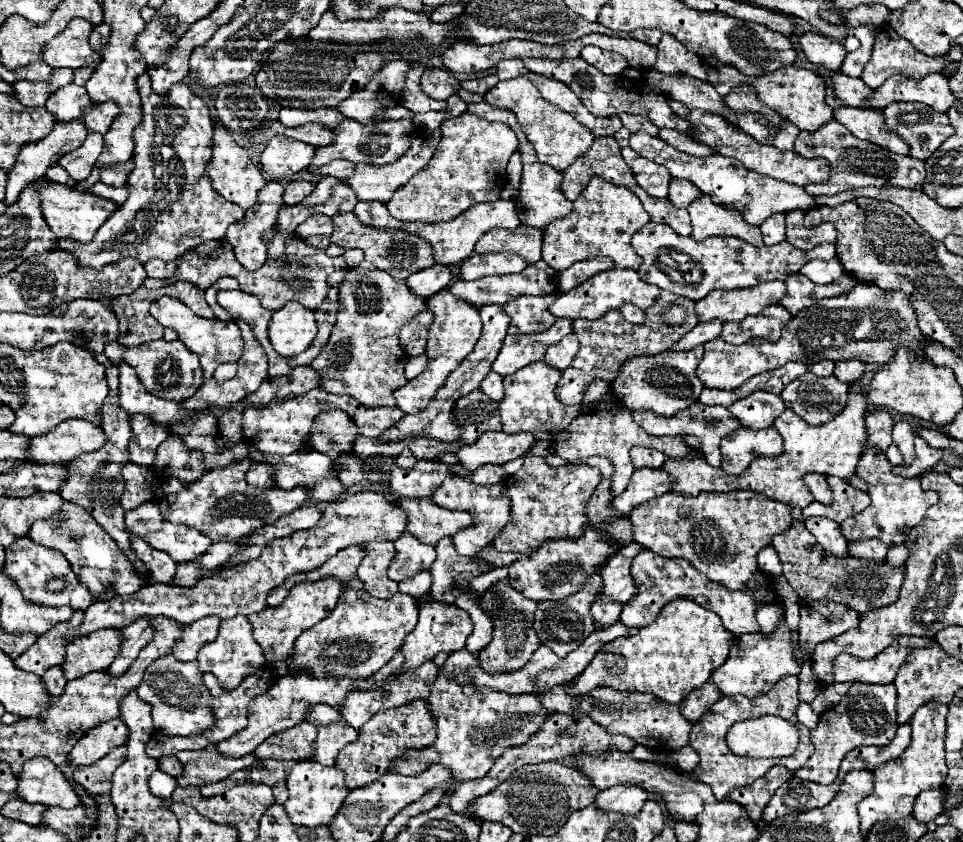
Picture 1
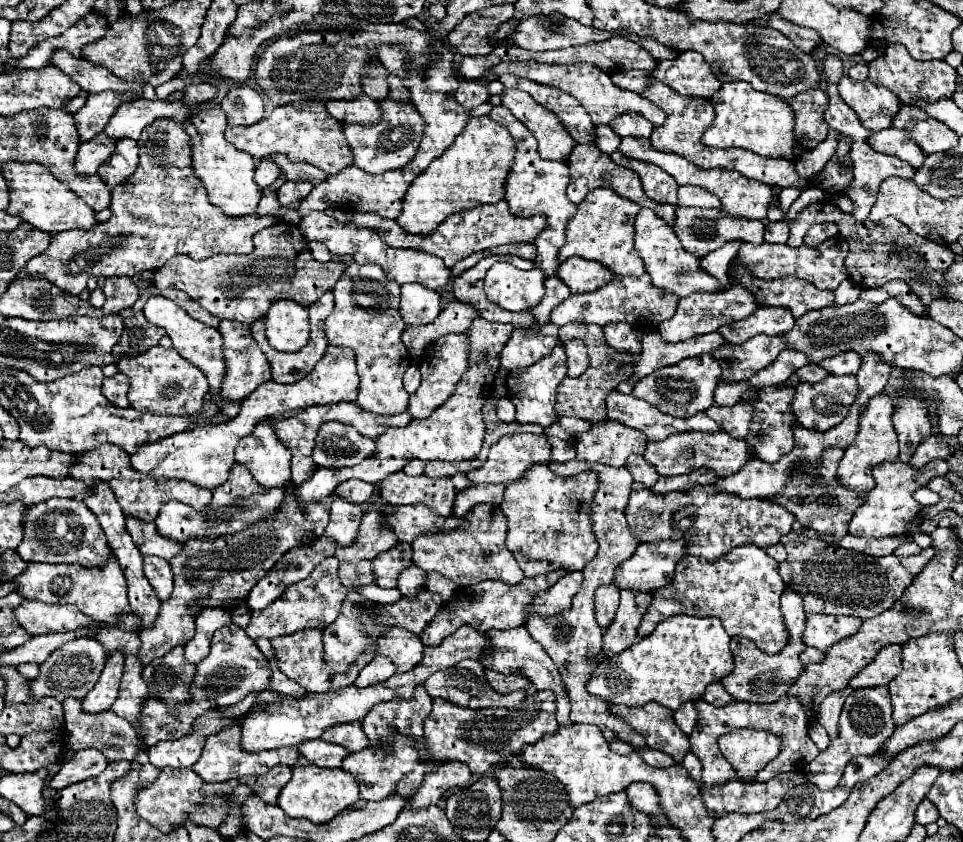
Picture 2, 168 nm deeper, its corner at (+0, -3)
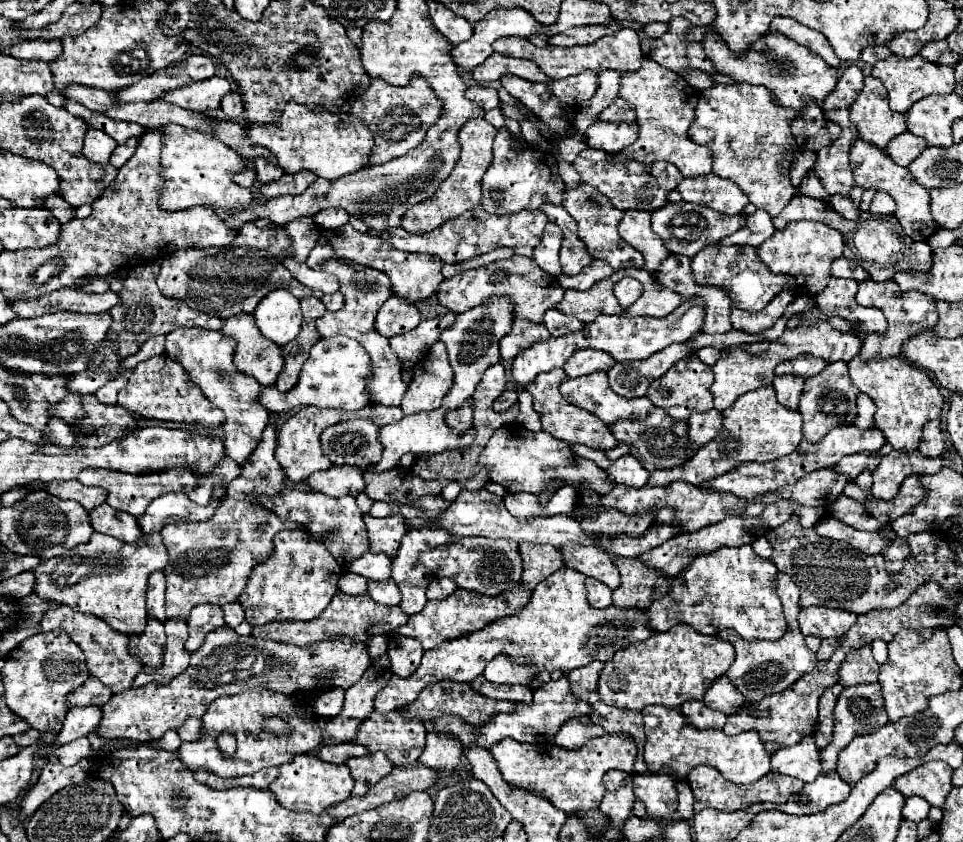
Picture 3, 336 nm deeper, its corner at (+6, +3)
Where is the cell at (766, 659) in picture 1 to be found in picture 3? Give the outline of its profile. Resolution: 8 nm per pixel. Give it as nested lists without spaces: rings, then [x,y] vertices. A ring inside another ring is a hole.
[[[777,573],[775,589],[777,589],[777,595],[781,599],[783,615],[785,615],[785,621],[787,621],[787,629],[785,629],[785,635],[781,639],[775,639],[775,641],[745,641],[731,629],[723,629],[721,633],[717,633],[719,639],[729,641],[735,647],[737,657],[735,657],[733,665],[729,667],[727,677],[731,677],[735,687],[749,701],[761,701],[765,695],[785,691],[789,685],[793,685],[805,673],[813,671],[815,665],[817,665],[817,657],[815,657],[813,651],[807,649],[805,637],[799,633],[799,625],[797,625],[797,615],[799,615],[799,609],[801,609],[799,607],[799,589],[795,587],[793,579],[785,573]]]

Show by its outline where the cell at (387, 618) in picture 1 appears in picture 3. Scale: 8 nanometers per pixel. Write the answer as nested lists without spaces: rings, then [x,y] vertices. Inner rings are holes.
[[[391,635],[389,637],[389,659],[391,659],[391,671],[399,677],[409,677],[421,663],[423,647],[415,639]]]

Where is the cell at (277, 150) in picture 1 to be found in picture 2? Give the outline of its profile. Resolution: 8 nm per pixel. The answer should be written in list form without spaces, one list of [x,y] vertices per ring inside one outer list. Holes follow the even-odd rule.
[[[263,159],[261,163],[259,163],[259,167],[257,167],[257,171],[255,171],[255,181],[257,181],[257,185],[259,187],[269,187],[269,185],[273,185],[277,179],[281,179],[281,177],[285,177],[285,173],[281,171],[281,167],[275,163],[275,161],[271,161],[271,159]]]

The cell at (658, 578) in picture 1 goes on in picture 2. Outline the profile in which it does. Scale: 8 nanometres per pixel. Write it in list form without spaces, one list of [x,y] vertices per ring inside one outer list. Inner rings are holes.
[[[755,545],[735,547],[729,555],[717,563],[709,563],[701,557],[685,555],[677,567],[675,577],[665,587],[655,589],[643,621],[637,629],[639,637],[649,635],[659,621],[671,615],[695,615],[717,617],[731,637],[747,637],[765,653],[781,651],[787,643],[787,631],[779,611],[779,597],[785,591],[785,583],[777,571],[779,563]]]

